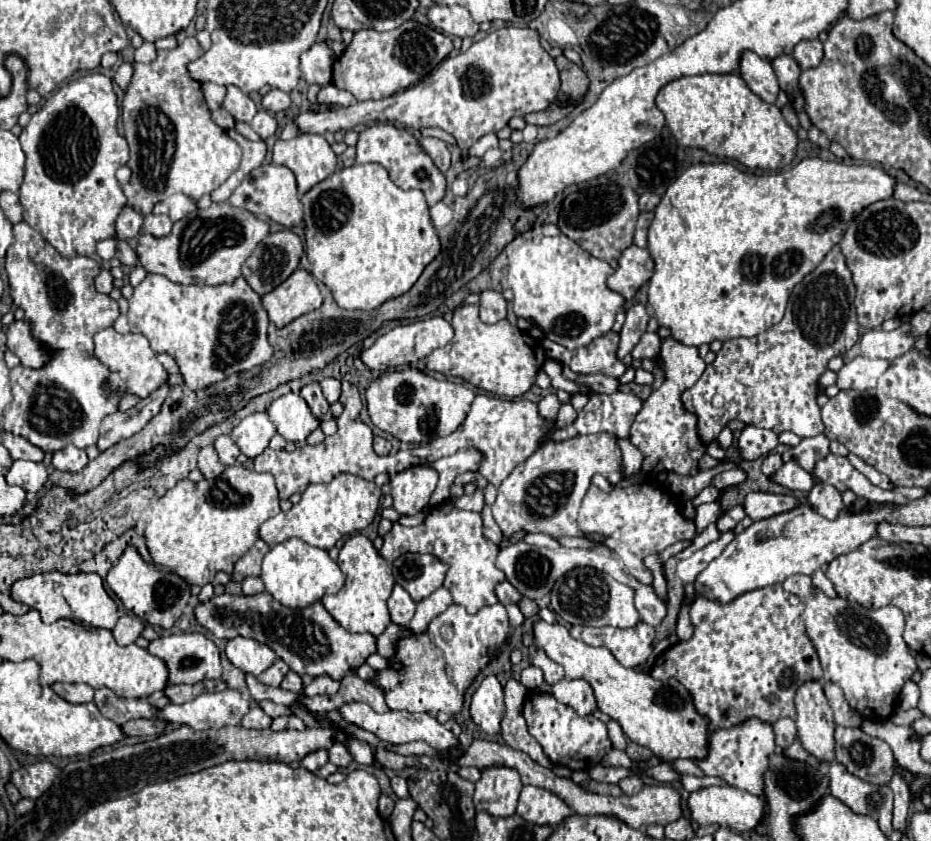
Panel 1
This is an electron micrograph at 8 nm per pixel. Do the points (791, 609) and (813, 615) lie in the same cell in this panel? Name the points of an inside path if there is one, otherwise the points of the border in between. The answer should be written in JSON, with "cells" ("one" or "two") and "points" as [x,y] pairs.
{"cells":"two","points":[[804,602],[802,618],[805,633],[817,650],[823,672],[821,681]]}

